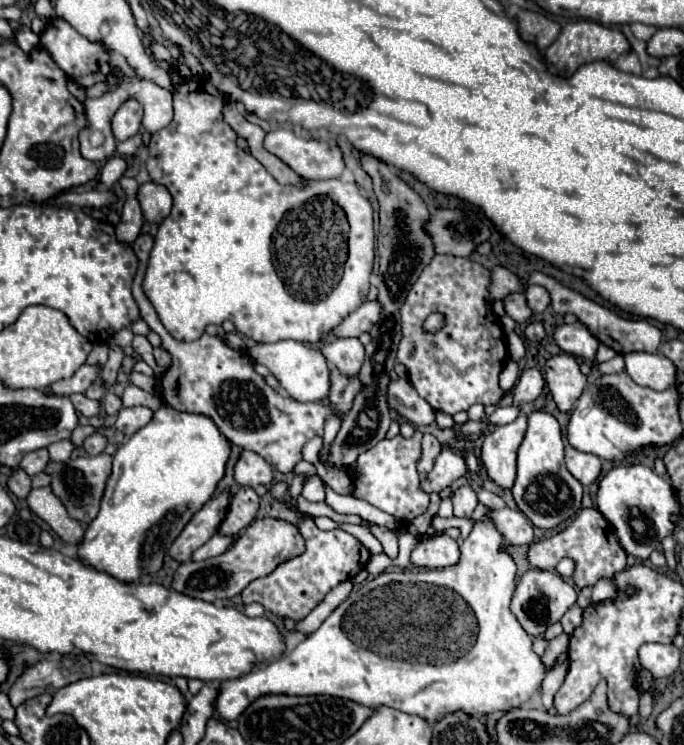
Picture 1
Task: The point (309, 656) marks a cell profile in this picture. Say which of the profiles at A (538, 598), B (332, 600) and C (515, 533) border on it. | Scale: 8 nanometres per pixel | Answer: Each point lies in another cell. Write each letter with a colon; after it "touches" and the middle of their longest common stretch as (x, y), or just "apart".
A: touches (515, 616)
B: touches (332, 611)
C: touches (495, 525)

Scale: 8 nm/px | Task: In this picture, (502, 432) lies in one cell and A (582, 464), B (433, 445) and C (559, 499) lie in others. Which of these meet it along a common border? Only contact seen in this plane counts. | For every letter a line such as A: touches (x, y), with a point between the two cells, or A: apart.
A: apart
B: apart
C: touches (516, 473)

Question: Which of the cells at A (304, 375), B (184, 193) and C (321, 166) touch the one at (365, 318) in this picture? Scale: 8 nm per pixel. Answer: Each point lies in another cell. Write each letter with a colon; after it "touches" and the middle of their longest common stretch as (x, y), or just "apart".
A: apart
B: touches (344, 317)
C: apart

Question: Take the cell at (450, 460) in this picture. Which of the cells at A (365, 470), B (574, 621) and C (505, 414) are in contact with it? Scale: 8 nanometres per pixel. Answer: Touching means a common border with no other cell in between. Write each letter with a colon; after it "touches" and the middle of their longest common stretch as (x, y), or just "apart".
A: touches (421, 488)
B: apart
C: apart

